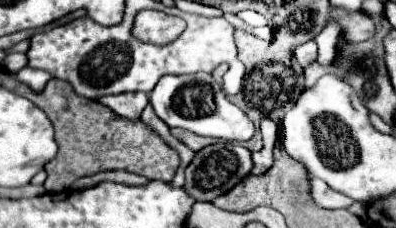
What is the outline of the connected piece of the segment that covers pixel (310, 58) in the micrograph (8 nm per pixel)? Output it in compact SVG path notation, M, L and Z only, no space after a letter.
M308 41L308 43L300 45L300 47L294 51L294 55L296 55L296 59L298 59L298 63L300 63L302 67L308 67L308 65L314 63L316 57L318 57L316 41Z

